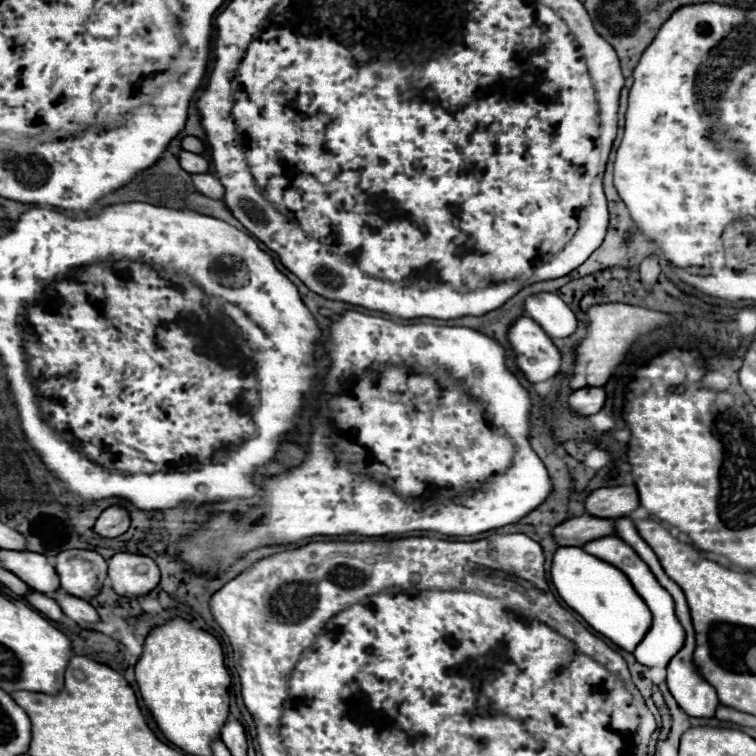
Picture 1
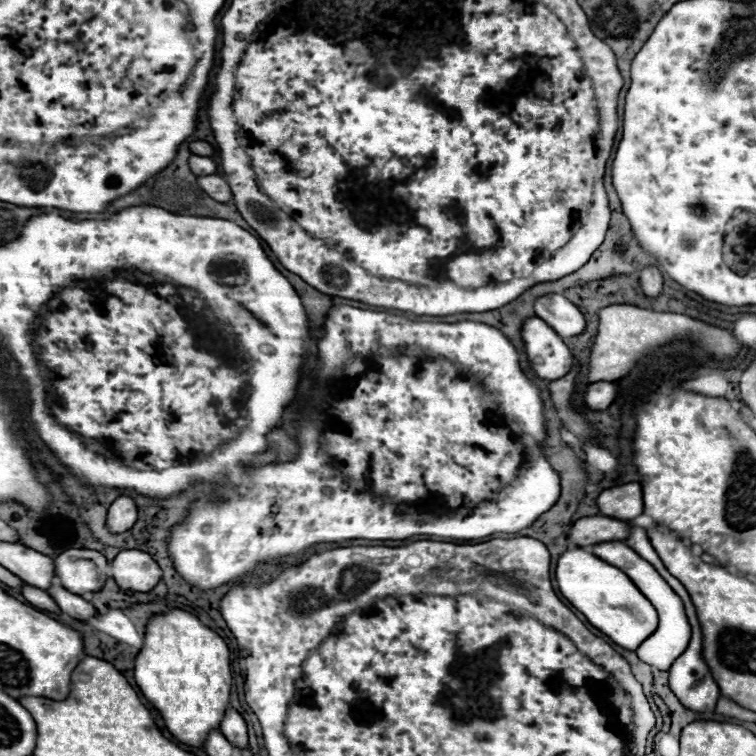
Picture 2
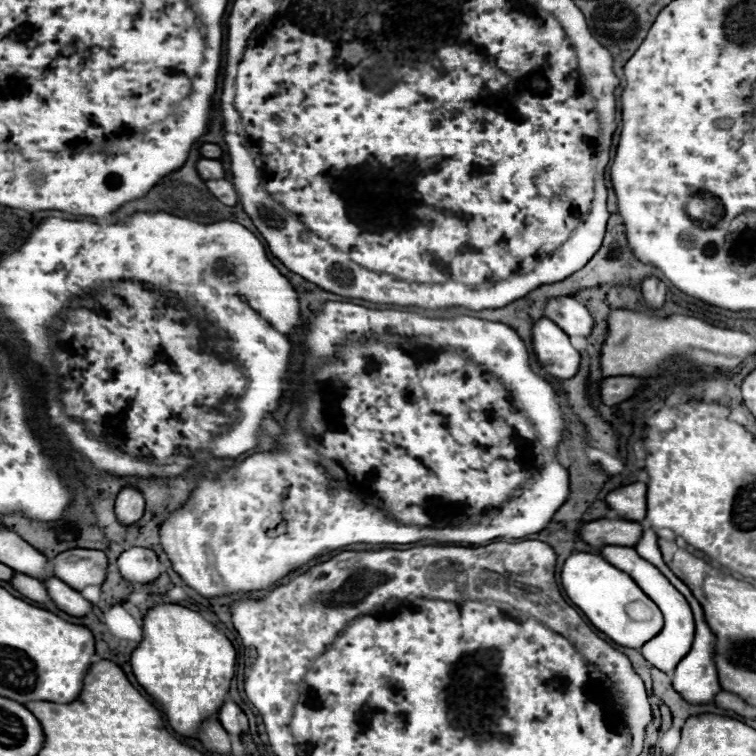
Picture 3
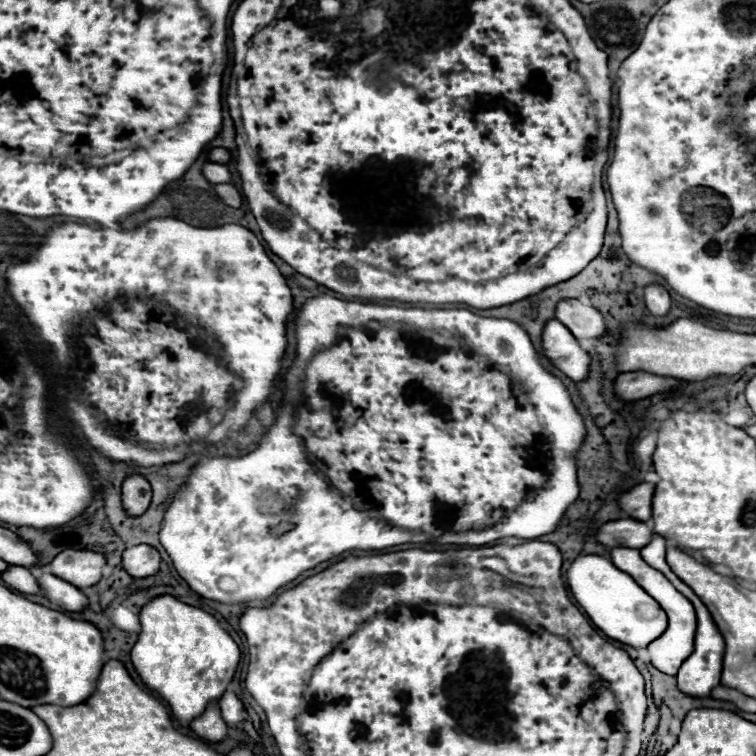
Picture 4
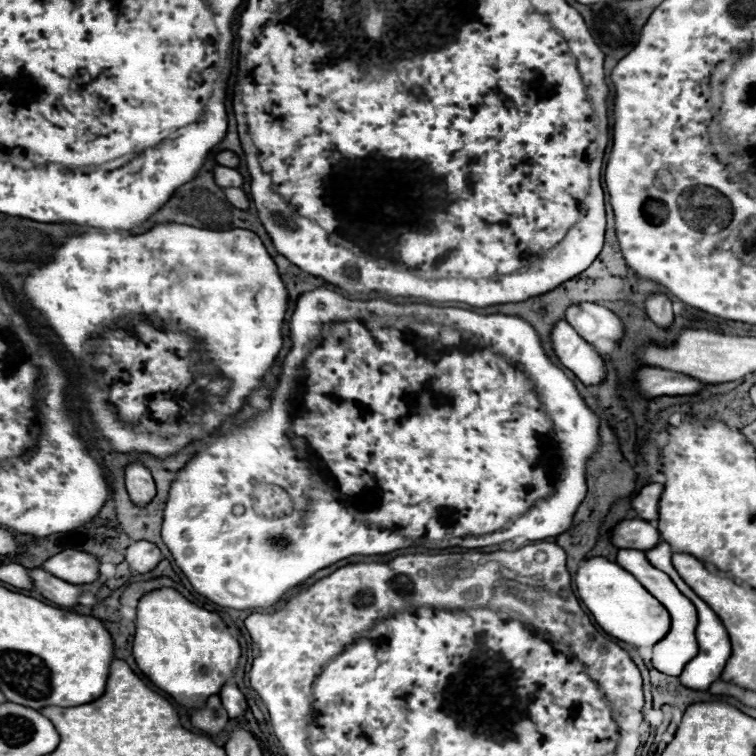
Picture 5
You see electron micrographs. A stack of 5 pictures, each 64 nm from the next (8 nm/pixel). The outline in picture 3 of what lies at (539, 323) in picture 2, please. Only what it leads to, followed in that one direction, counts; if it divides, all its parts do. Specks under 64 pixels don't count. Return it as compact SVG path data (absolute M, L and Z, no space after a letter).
M542 318L534 326L534 354L538 364L556 378L572 378L580 370L580 352L570 344L566 332L548 318Z

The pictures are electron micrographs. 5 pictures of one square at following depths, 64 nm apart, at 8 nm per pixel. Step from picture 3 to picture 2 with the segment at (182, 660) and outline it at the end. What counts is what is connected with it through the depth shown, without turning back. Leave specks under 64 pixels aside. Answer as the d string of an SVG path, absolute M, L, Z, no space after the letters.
M180 608L160 612L146 624L144 646L134 658L134 678L146 700L164 718L166 730L180 742L202 748L208 732L220 726L228 708L230 648L198 616Z

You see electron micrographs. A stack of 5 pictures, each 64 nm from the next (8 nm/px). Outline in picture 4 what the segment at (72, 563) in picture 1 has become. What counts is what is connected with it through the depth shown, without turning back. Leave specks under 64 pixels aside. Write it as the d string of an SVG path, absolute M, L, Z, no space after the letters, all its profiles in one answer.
M64 550L48 564L48 570L76 588L88 588L102 578L104 564L104 554L90 550Z

